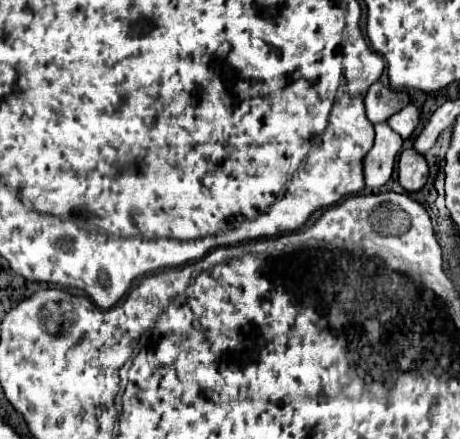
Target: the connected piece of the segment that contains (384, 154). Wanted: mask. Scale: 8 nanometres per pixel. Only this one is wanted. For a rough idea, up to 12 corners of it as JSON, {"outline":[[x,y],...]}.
{"outline":[[374,125],[374,147],[362,161],[366,189],[390,179],[400,135]]}

